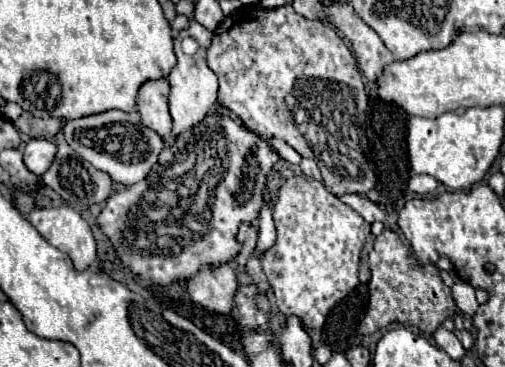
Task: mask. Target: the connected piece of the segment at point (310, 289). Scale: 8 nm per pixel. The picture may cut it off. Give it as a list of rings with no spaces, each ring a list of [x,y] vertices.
[[[292,176],[280,186],[272,206],[272,216],[278,238],[276,244],[266,250],[262,268],[274,290],[276,304],[284,316],[296,316],[306,328],[322,328],[330,308],[358,286],[358,262],[366,242],[364,228],[370,228],[370,224],[356,210],[330,194],[322,182],[304,176]]]

